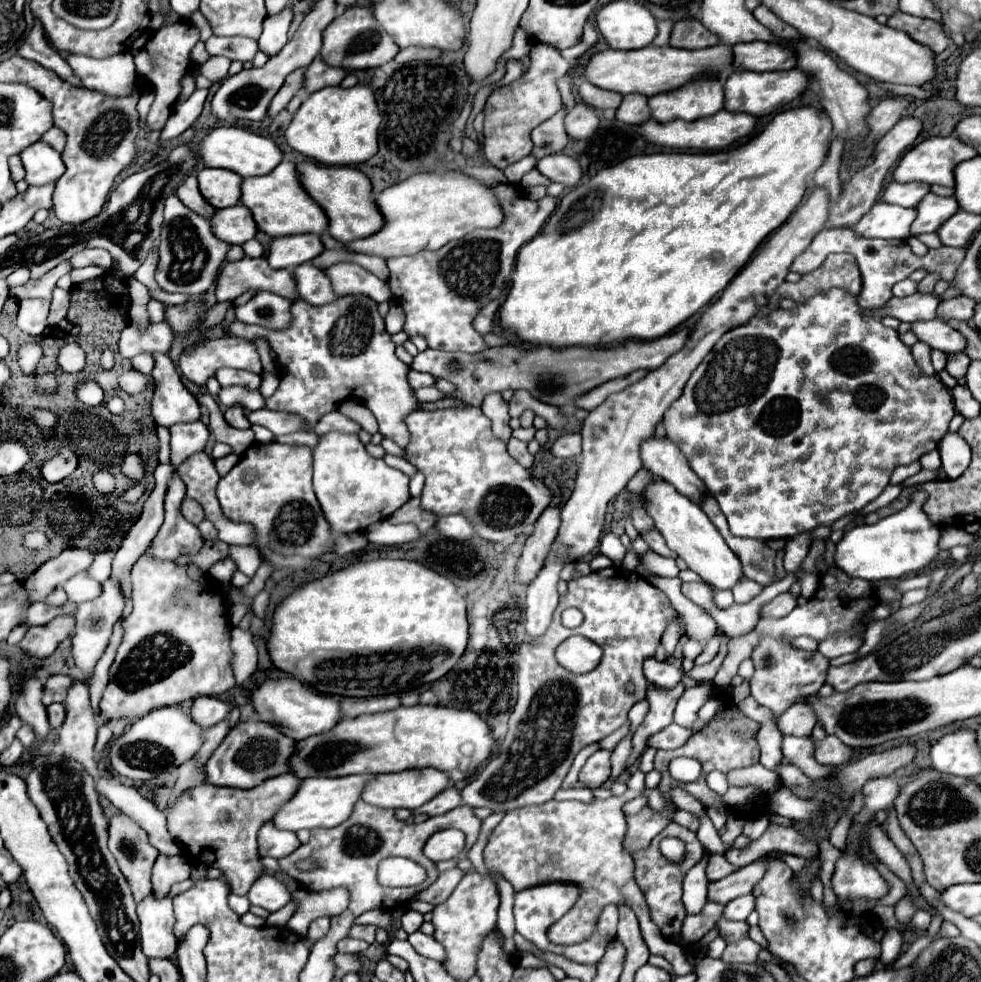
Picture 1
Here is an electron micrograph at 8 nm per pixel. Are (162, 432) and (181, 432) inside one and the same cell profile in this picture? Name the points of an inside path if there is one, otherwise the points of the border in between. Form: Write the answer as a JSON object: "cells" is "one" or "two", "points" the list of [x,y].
{"cells":"two","points":[[169,428],[169,432],[171,435],[171,462]]}

